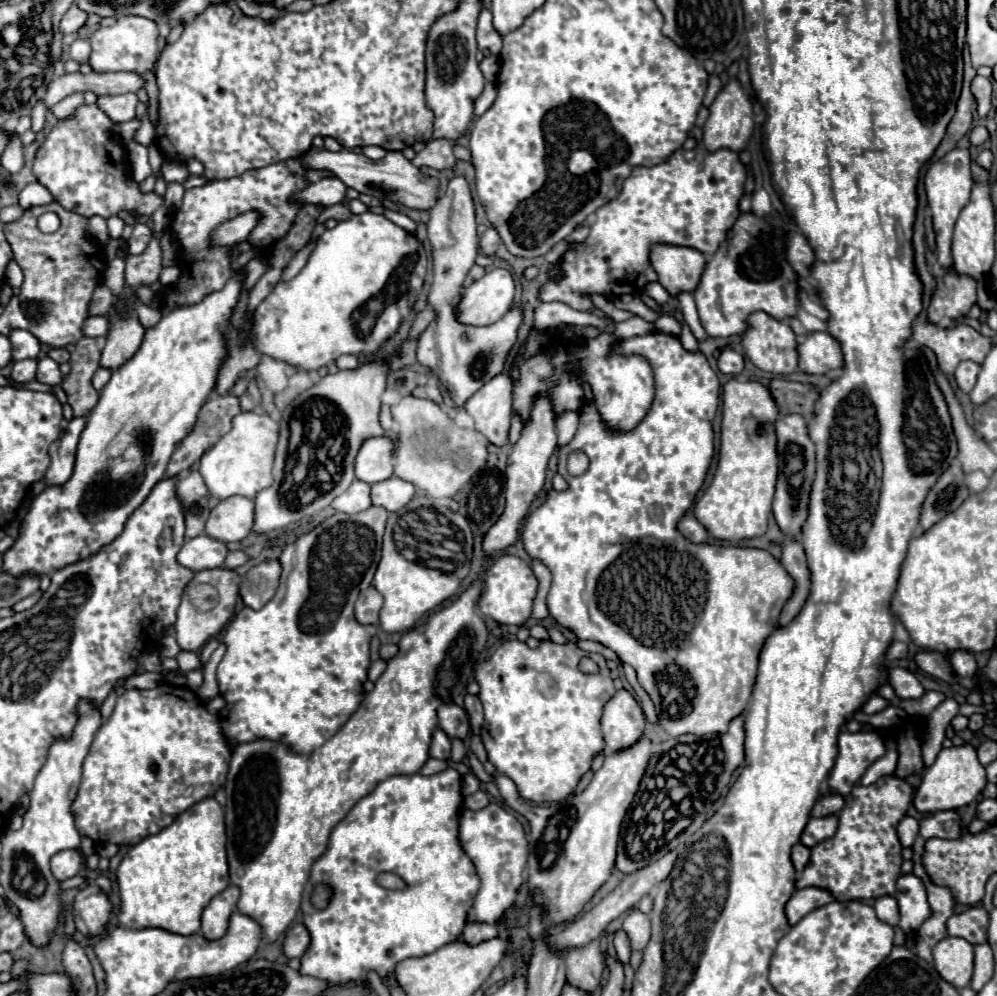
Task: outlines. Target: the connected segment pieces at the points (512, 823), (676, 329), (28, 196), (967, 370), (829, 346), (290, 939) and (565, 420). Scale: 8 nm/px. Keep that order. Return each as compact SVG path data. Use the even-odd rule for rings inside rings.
M488 804L484 810L464 810L460 818L460 844L476 866L480 876L480 890L474 898L474 906L468 912L468 920L496 922L506 908L516 900L516 892L522 886L522 872L528 858L528 842L522 824L508 814L500 804Z
M660 316L656 322L654 322L656 330L658 332L664 332L664 334L672 334L672 336L680 336L682 332L682 322L674 316Z
M39 182L28 184L23 190L24 202L26 202L26 208L23 209L28 209L30 206L43 206L54 200L51 194L49 196L49 191Z
M972 360L960 362L960 366L958 366L956 372L954 372L954 378L956 378L958 388L968 394L968 392L972 390L972 386L976 384L976 374L978 374L978 372L980 372L980 364L976 364L976 362L972 362Z
M814 332L806 338L806 342L798 344L800 354L800 370L806 374L826 374L830 370L840 370L844 358L840 354L840 346L828 332Z
M296 924L294 928L290 928L286 932L286 938L282 944L282 954L286 958L300 958L304 954L304 950L308 948L308 944L310 944L308 930L302 924Z
M568 412L556 420L556 434L558 434L560 448L566 446L574 438L576 426L578 426L578 412Z

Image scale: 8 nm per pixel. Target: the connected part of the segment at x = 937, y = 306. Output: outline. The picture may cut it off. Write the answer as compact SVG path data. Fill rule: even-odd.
M940 276L936 278L936 286L930 298L928 322L936 322L936 326L940 326L952 318L962 318L974 304L976 304L976 280L968 276Z

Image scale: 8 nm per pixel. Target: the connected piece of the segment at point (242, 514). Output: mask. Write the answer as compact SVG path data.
M230 496L222 500L206 522L206 534L220 542L244 540L254 524L254 504L244 496Z

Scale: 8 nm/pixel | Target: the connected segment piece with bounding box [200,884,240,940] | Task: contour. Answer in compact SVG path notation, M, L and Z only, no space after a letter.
M230 884L224 892L214 896L210 904L202 912L202 934L208 940L222 938L228 930L228 922L232 912L236 910L236 902L240 898L240 888Z

